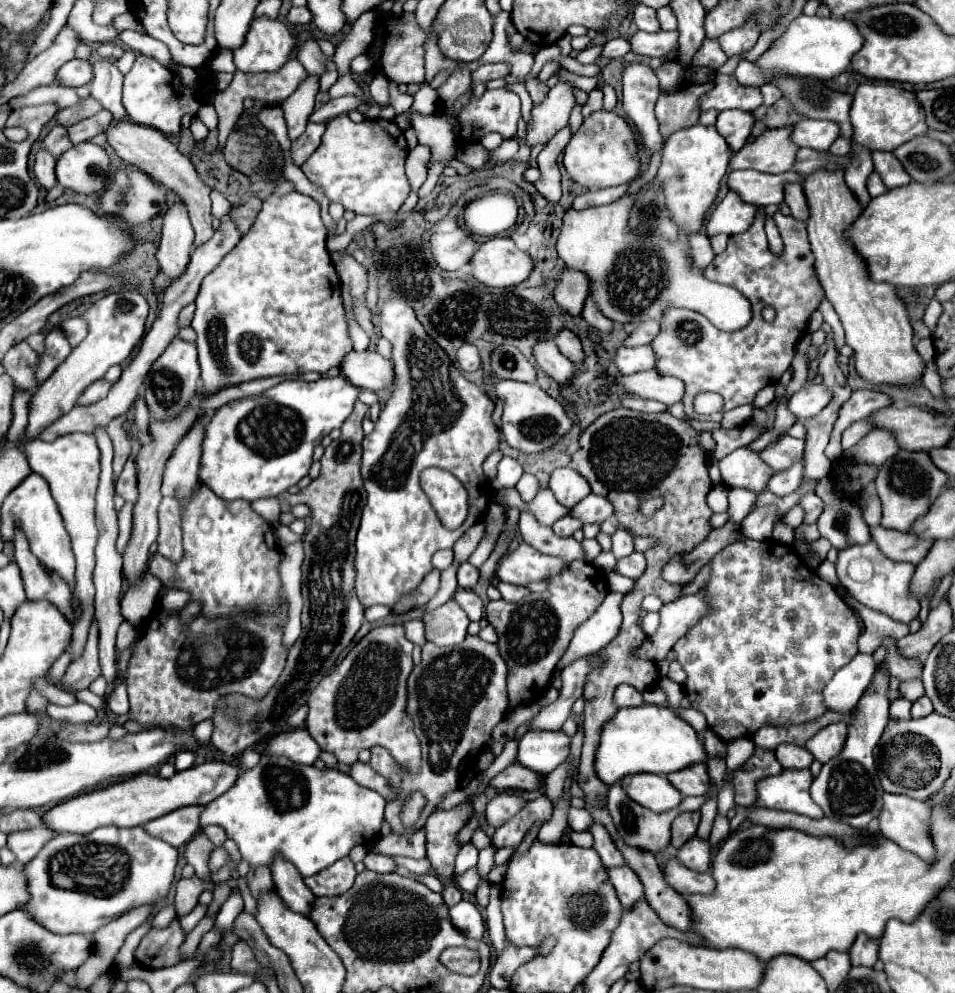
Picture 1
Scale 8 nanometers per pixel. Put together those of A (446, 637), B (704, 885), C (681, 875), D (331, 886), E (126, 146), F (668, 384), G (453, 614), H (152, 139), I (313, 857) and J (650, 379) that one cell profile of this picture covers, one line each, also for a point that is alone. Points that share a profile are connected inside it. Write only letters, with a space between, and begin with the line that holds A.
A G
B C
D
E H
F J
I

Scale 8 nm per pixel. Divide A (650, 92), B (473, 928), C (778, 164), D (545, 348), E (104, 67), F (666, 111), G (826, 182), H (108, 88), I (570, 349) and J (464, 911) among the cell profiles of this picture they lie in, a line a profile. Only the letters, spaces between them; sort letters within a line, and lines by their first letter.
A
B J
C
D
E H
F
G
I

